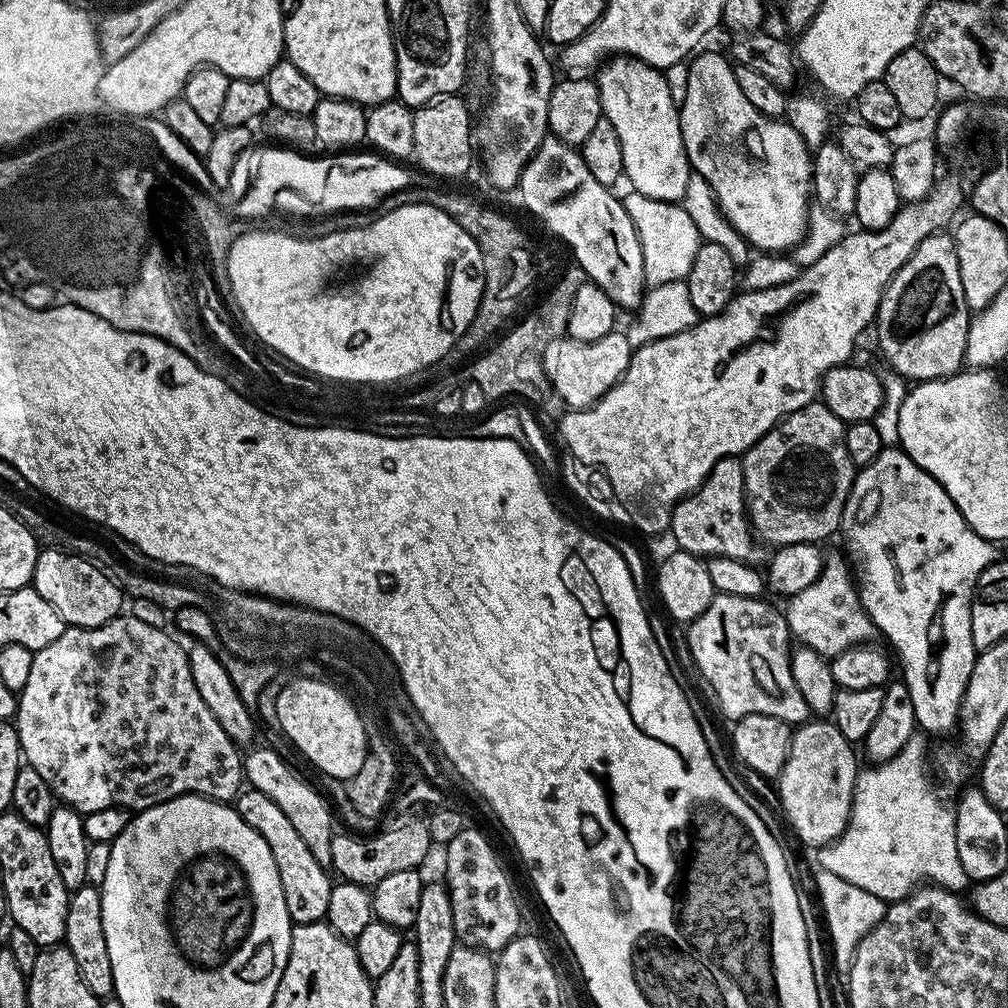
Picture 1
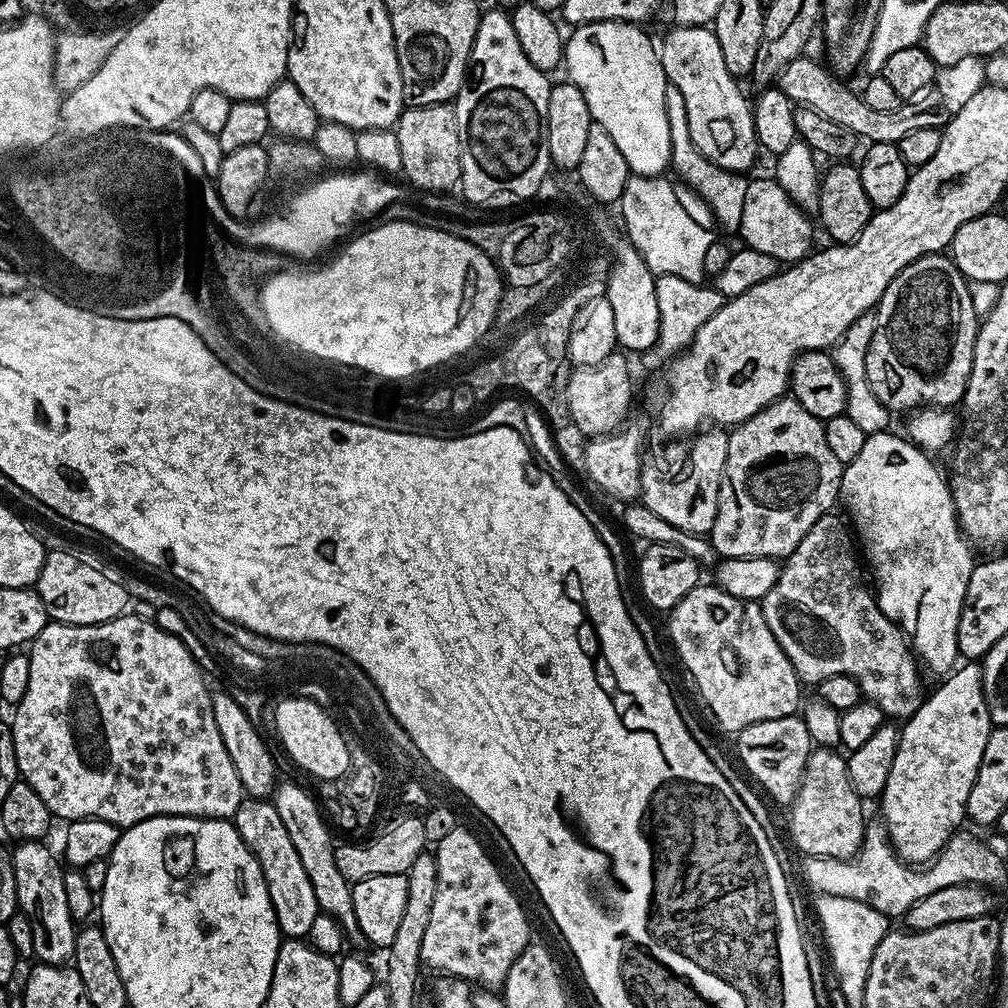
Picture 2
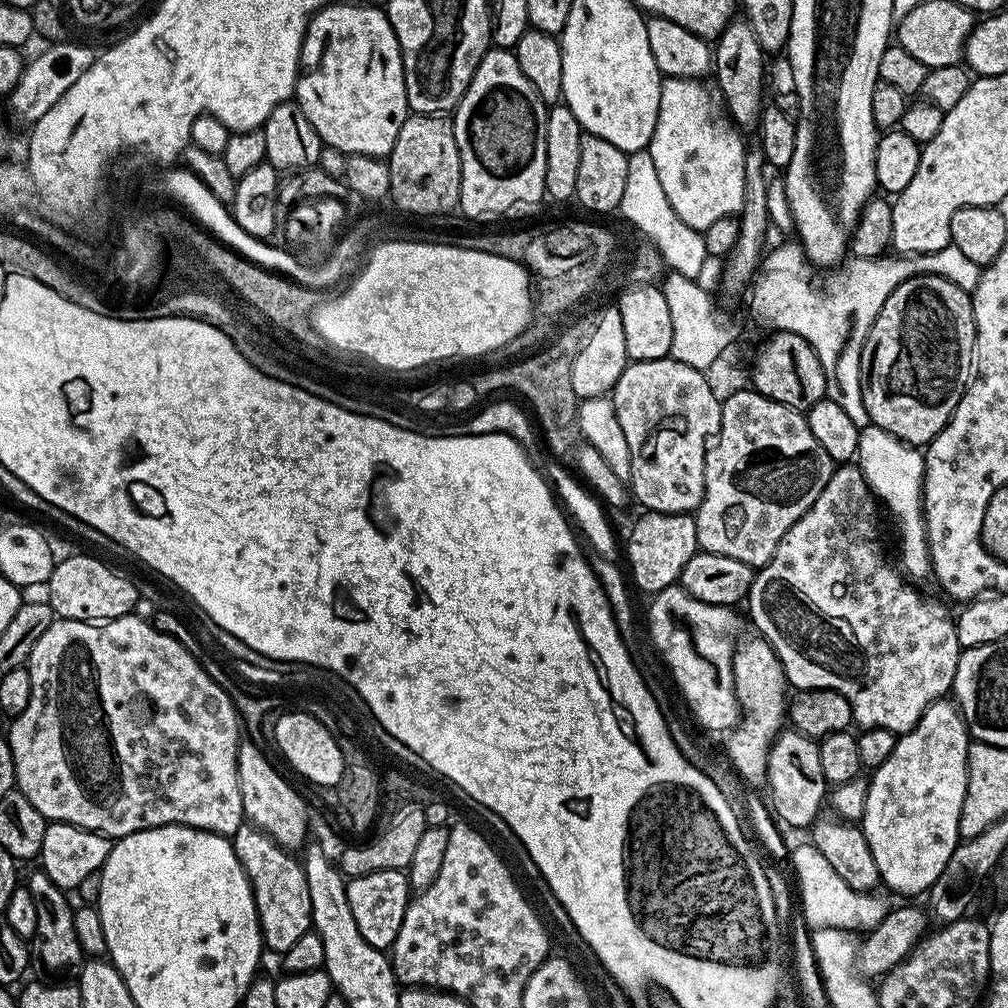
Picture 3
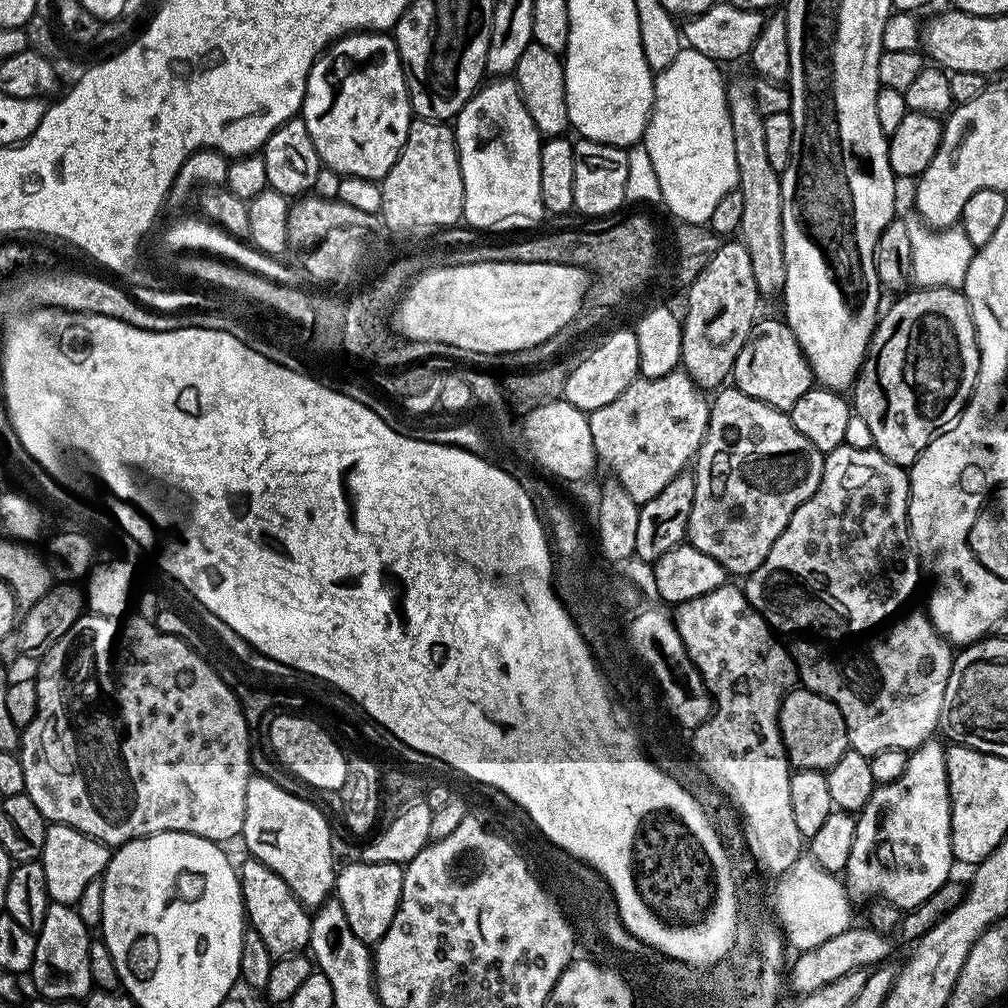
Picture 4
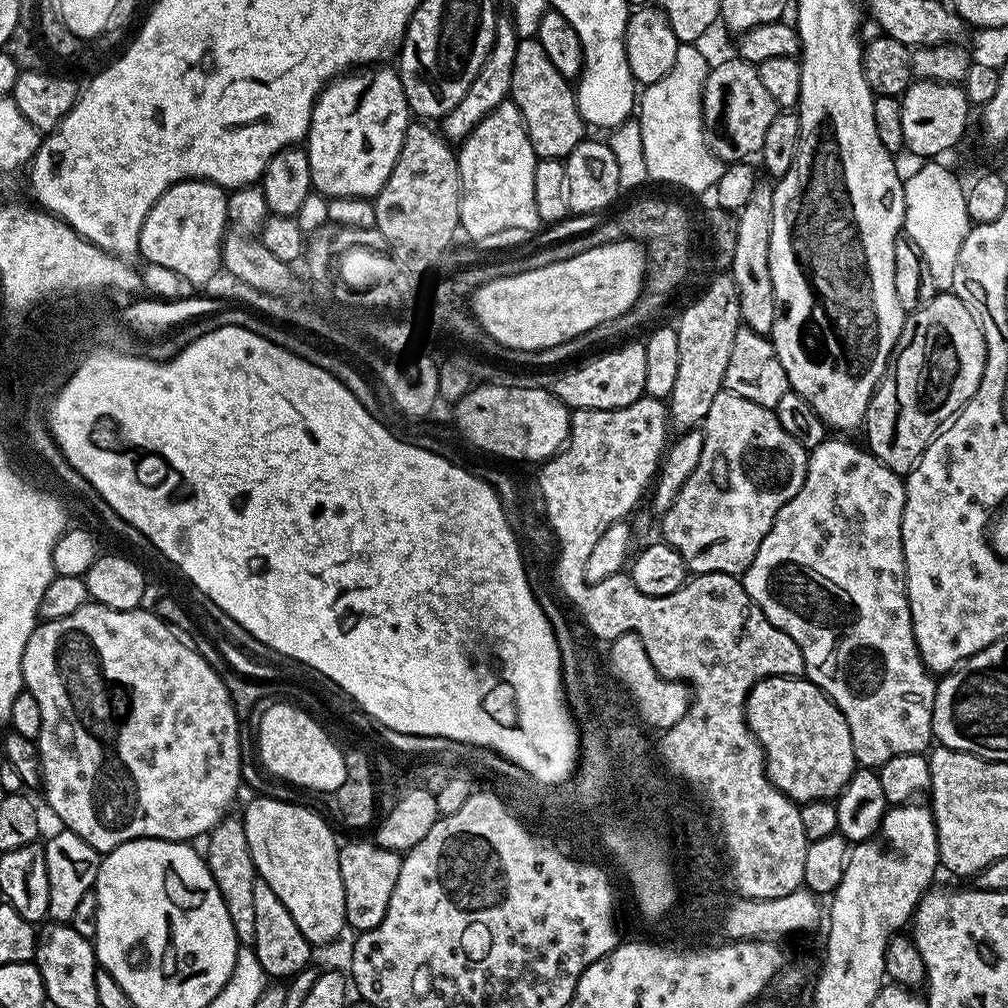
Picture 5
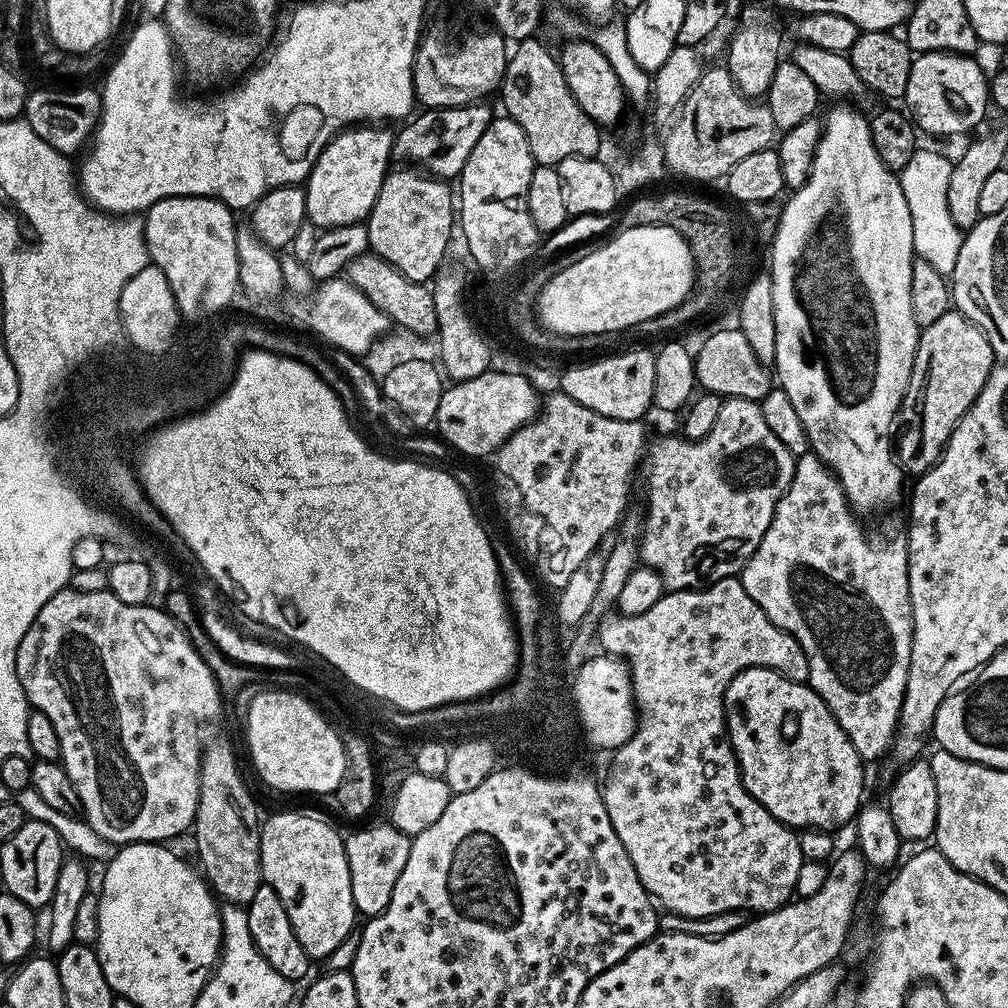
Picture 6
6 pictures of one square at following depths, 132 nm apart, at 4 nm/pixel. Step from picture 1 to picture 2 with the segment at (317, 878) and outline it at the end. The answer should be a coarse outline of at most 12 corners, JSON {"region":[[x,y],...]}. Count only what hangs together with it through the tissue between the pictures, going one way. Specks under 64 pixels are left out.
{"region":[[268,798],[230,822],[262,870],[281,933],[307,937],[321,910]]}

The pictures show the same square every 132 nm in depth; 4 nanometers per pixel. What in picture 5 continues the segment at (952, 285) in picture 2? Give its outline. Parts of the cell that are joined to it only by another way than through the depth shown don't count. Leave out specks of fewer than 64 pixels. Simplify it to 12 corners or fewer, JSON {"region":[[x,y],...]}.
{"region":[[962,298],[904,321],[867,447],[907,477],[987,357]]}

